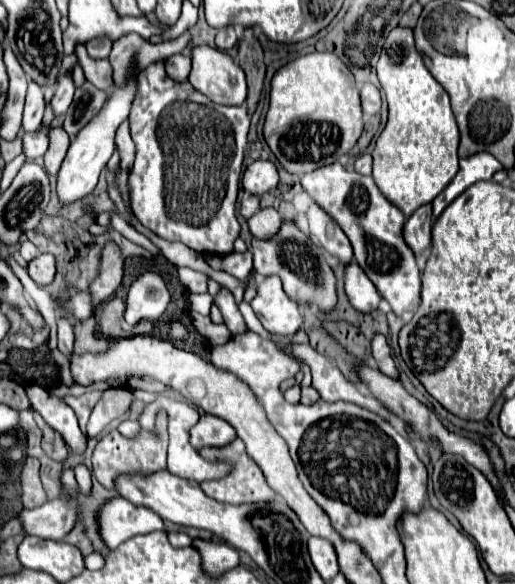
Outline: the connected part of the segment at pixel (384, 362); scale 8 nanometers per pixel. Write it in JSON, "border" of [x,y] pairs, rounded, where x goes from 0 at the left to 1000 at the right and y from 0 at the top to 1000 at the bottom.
{"border":[[[728,570],[724,584],[720,584],[720,601],[724,601],[724,611],[732,618],[736,635],[763,646],[763,649],[771,649],[771,632],[767,632],[767,622],[759,615],[759,598],[755,598],[755,591],[748,584],[748,574]]]}

